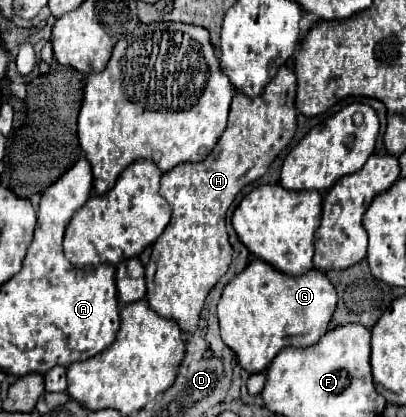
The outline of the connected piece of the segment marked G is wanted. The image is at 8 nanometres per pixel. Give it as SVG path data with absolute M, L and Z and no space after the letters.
M252 260L246 270L226 284L216 314L222 340L234 352L238 364L246 372L256 374L264 372L282 348L306 348L318 342L328 332L336 300L336 290L322 270L288 276L262 260Z

